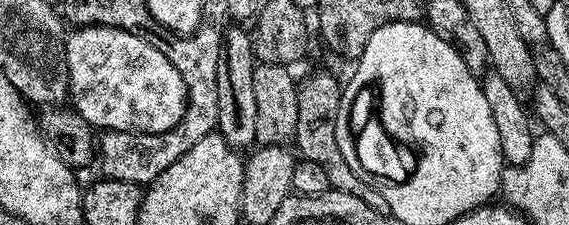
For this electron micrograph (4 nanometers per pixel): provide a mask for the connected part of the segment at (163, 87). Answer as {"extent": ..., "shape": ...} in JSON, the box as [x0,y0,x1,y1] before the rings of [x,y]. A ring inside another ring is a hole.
{"extent":[62,25,187,133],"shape":[[[105,25],[73,28],[64,42],[62,61],[66,66],[71,108],[93,130],[166,133],[182,120],[187,110],[184,76],[158,47],[137,33]]]}

